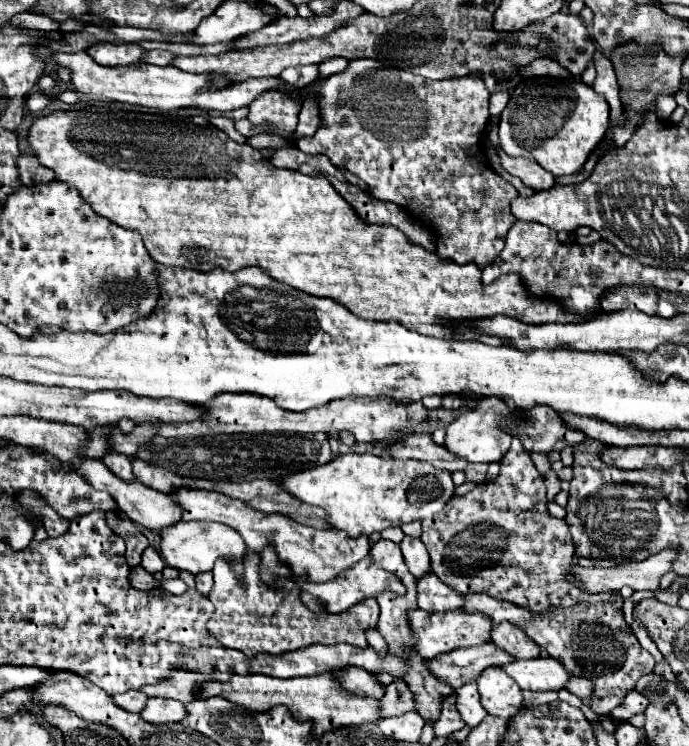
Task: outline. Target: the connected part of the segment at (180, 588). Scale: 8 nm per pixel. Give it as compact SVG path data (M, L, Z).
M161 579L159 583L161 583L161 587L163 587L165 591L175 593L175 595L181 595L181 593L187 591L187 585L185 585L181 579Z

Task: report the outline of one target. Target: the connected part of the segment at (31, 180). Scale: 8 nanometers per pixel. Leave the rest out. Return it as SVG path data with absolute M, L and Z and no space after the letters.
M19 155L17 157L17 169L21 173L23 185L41 185L55 179L55 173L47 167L43 167L37 157L33 155Z

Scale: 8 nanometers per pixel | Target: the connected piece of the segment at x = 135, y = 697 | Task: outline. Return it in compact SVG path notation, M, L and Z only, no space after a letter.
M127 691L113 697L113 703L121 705L121 709L129 713L141 713L141 709L145 707L145 701L147 701L147 695L141 691Z

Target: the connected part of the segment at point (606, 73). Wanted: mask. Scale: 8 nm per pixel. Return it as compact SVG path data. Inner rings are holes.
M597 51L593 55L593 63L597 69L597 77L591 83L591 87L595 93L601 93L607 99L607 103L611 107L611 125L621 125L621 123L625 123L625 115L623 115L623 105L619 101L619 85L615 79L613 65L601 51Z

